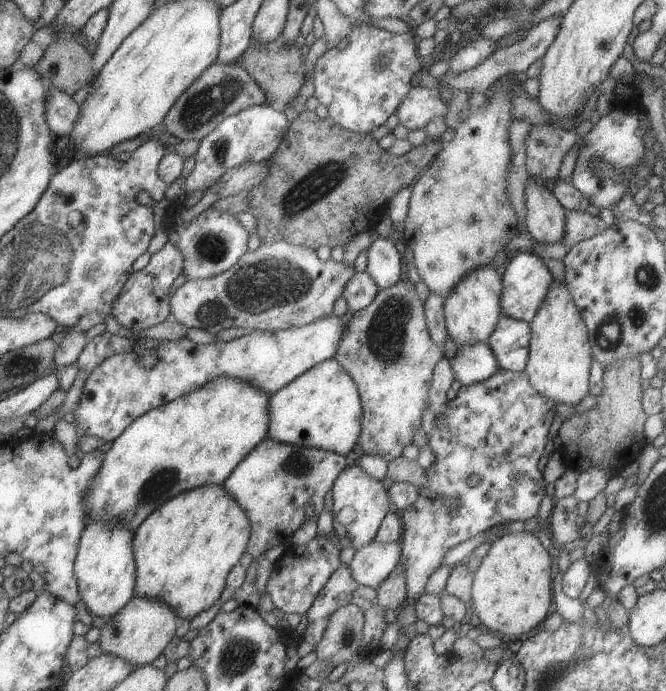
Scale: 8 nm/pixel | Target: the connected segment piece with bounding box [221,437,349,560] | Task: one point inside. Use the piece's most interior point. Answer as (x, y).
(272, 484)

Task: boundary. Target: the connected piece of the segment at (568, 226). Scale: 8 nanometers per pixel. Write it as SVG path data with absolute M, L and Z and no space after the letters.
M565 211L562 243L571 248L576 242L595 236L605 227L598 216L591 216L586 211Z

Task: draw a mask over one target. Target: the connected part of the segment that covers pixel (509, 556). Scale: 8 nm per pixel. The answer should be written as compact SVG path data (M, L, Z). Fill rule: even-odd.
M531 531L506 533L493 540L475 570L469 604L474 622L497 630L507 639L515 638L537 626L551 612L551 558L537 535Z

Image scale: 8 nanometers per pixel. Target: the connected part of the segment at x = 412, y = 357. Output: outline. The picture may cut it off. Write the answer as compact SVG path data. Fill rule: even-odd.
M399 279L393 286L379 289L373 300L362 309L352 313L348 325L343 329L337 348L332 356L351 377L361 399L362 419L357 444L363 453L379 455L389 462L401 456L401 450L411 444L413 433L420 427L421 412L428 404L429 383L435 363L444 356L429 336L424 302L419 299L414 284Z

